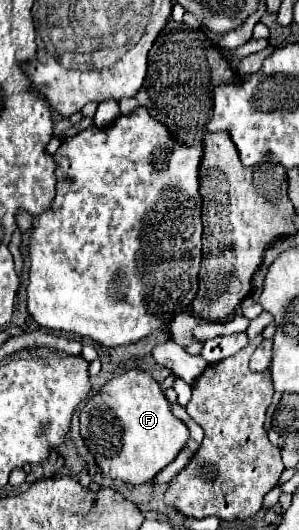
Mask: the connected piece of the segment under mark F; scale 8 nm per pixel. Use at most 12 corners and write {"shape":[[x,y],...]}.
{"shape":[[128,370],[84,404],[102,476],[146,484],[188,428],[150,374]]}

